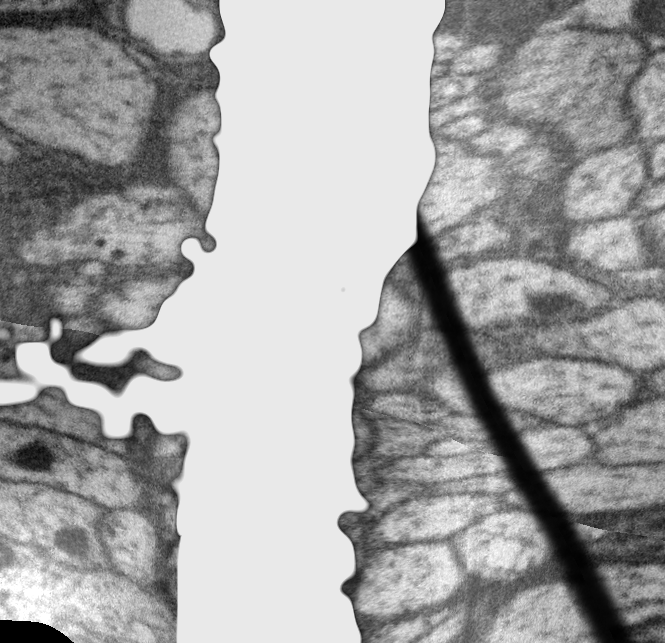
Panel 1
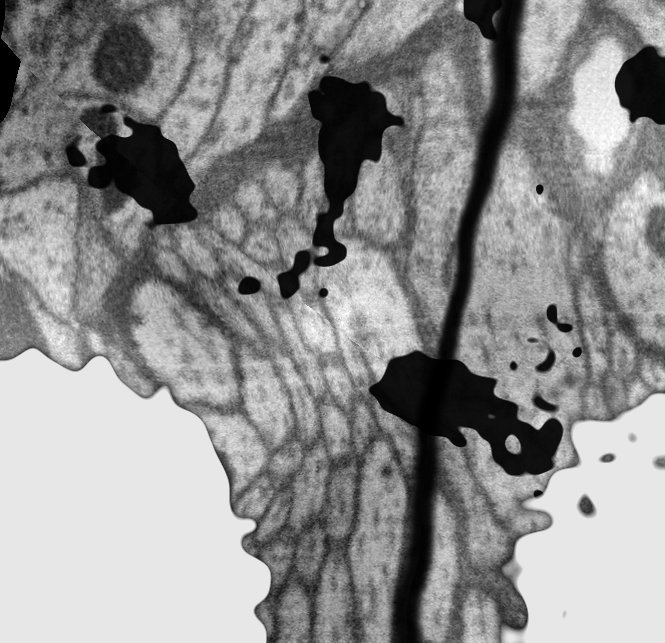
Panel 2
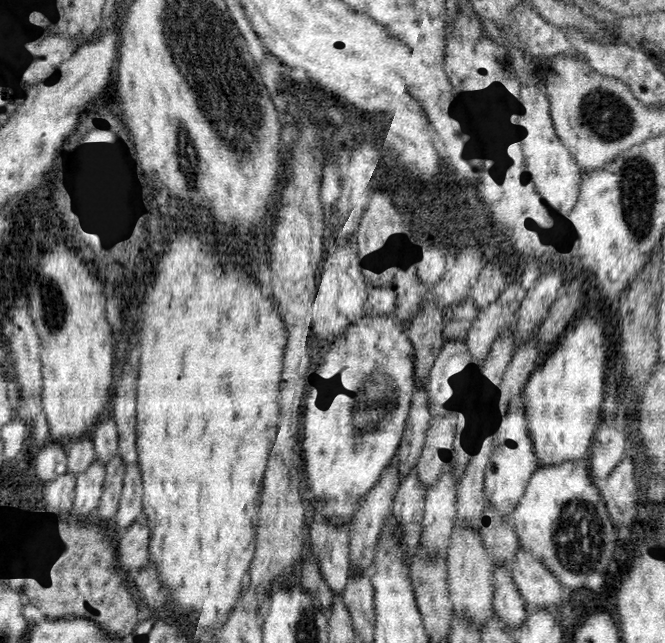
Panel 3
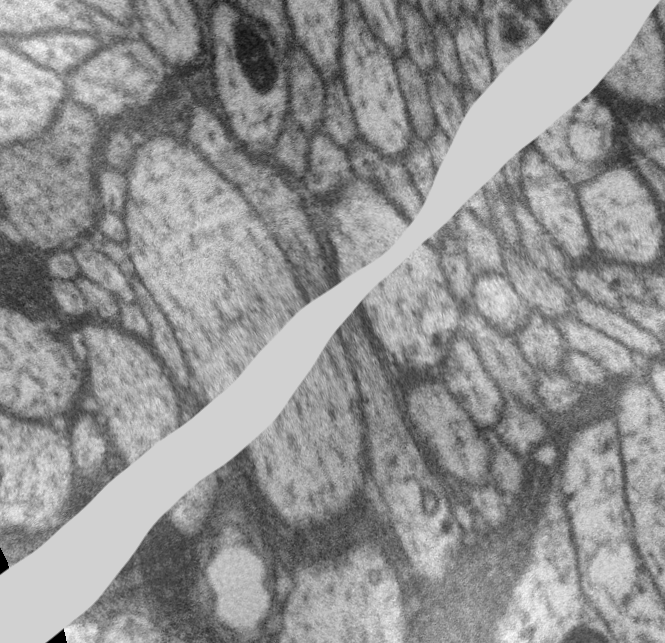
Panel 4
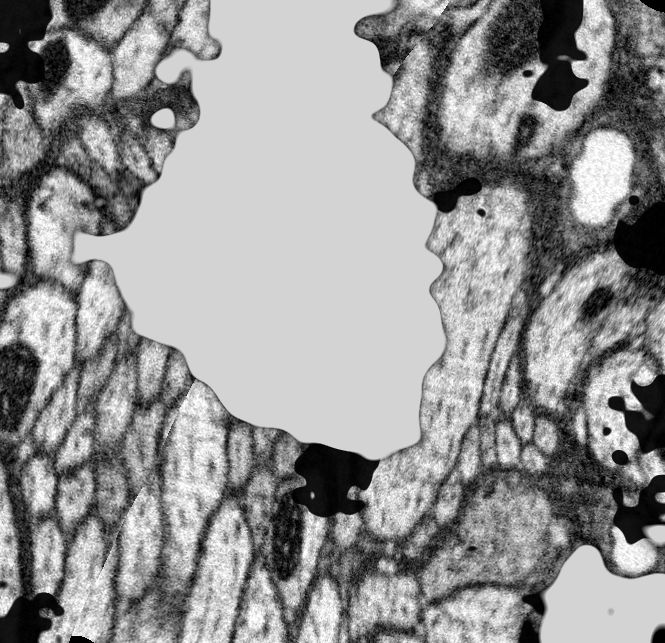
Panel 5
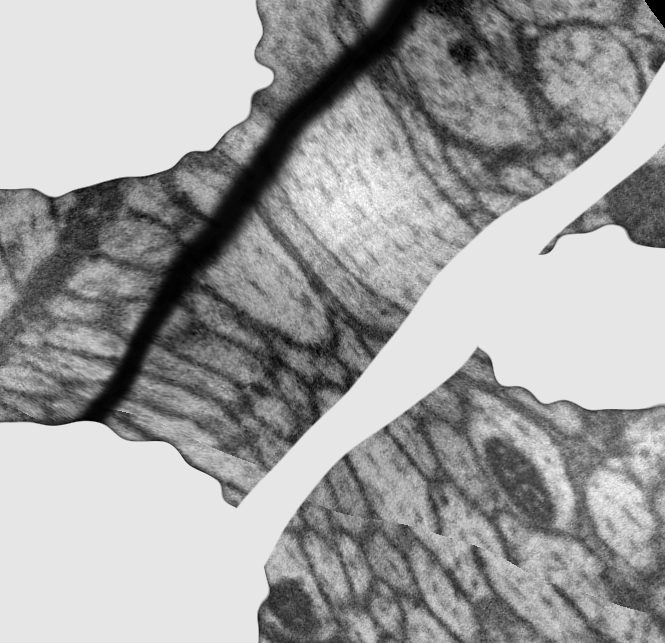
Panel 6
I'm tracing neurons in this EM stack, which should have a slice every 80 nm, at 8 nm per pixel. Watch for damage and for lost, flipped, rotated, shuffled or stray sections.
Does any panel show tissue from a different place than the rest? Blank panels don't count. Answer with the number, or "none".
none

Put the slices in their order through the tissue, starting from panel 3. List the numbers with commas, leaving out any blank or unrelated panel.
3, 2, 5, 6, 4, 1

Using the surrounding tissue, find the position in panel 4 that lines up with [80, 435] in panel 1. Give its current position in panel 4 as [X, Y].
[616, 468]

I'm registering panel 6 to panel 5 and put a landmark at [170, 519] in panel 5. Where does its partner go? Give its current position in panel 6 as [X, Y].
[467, 591]

